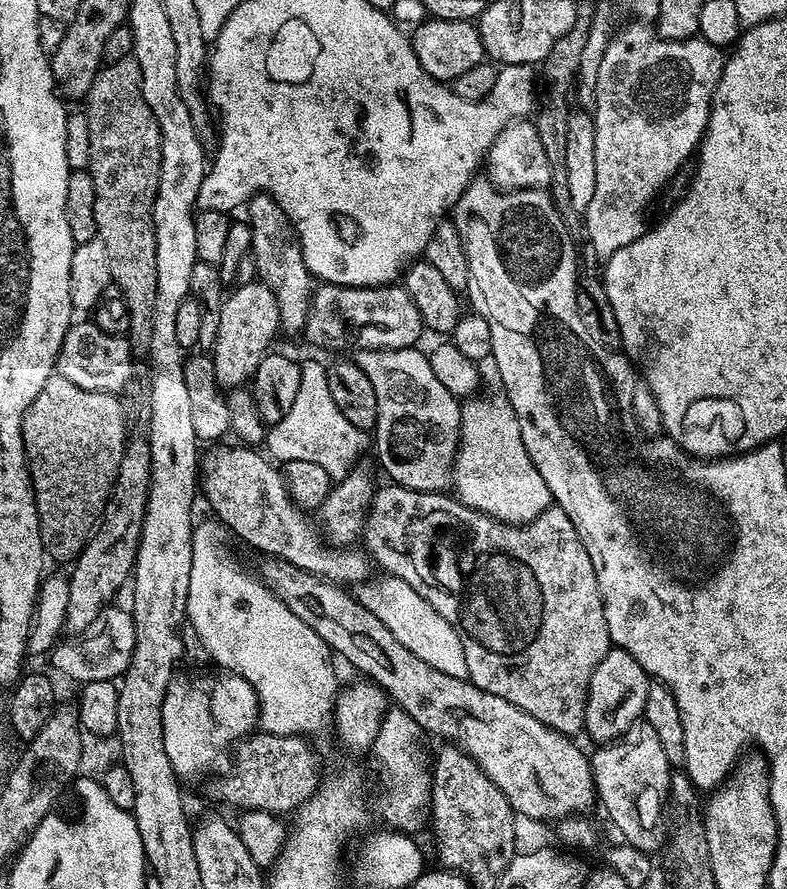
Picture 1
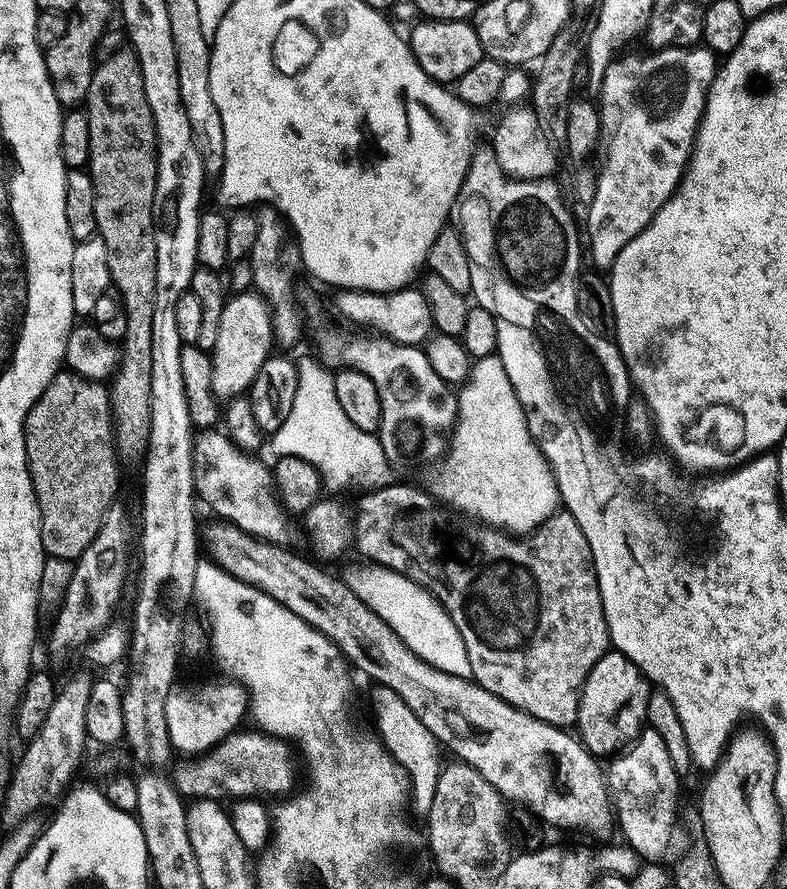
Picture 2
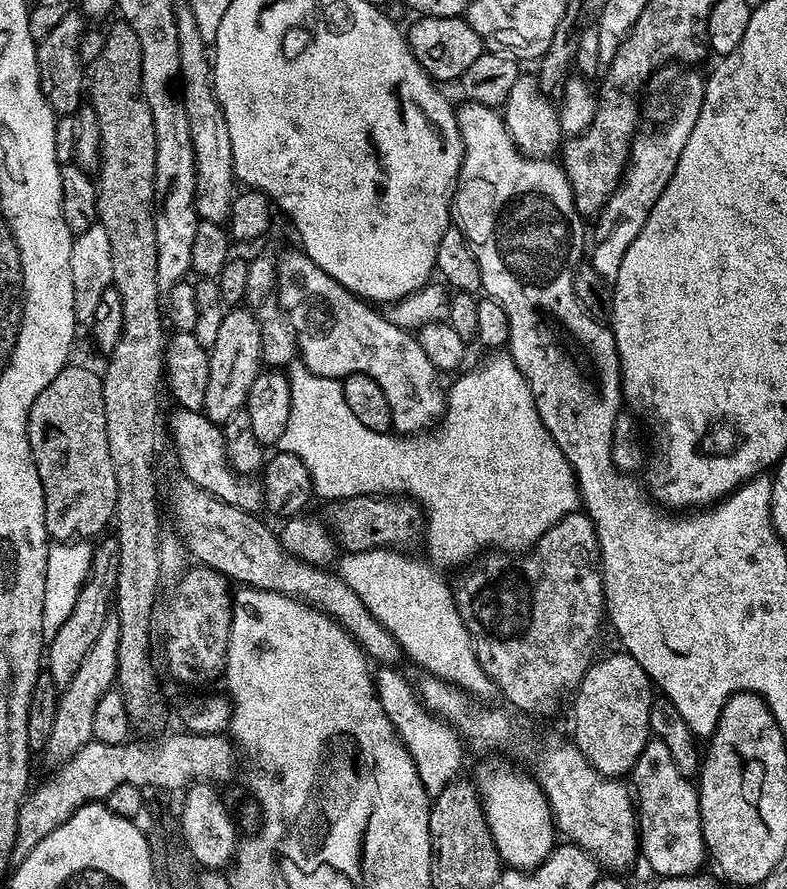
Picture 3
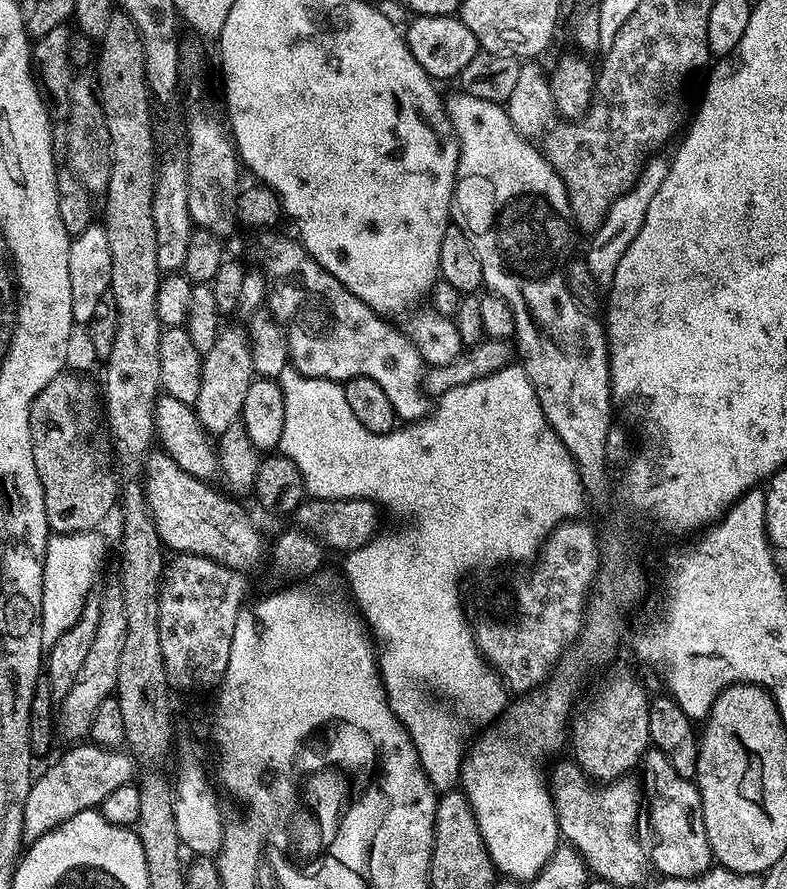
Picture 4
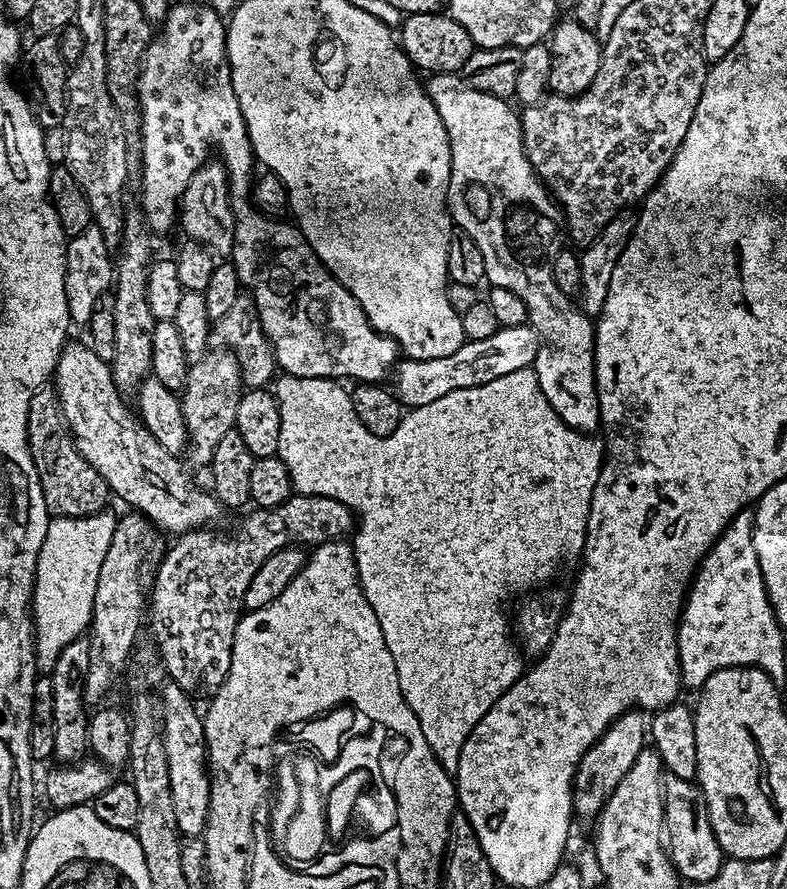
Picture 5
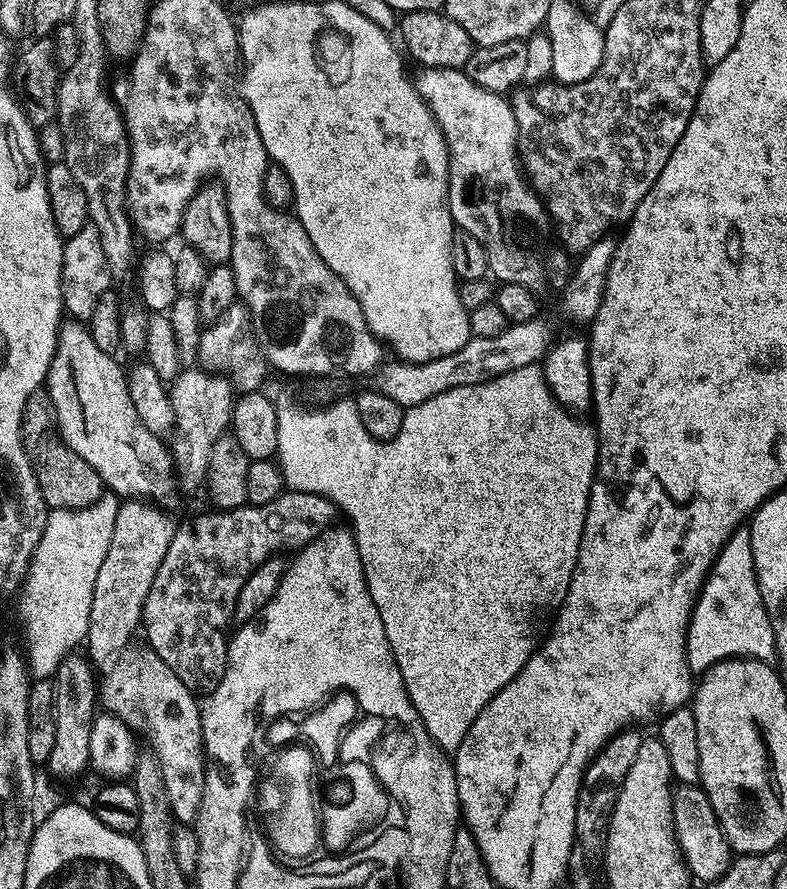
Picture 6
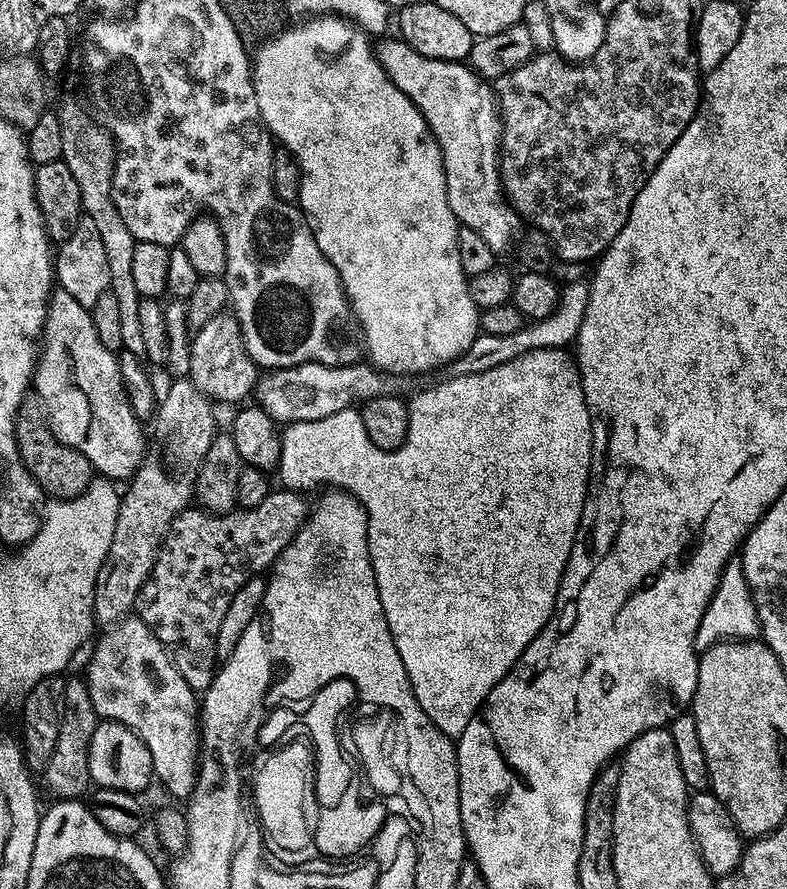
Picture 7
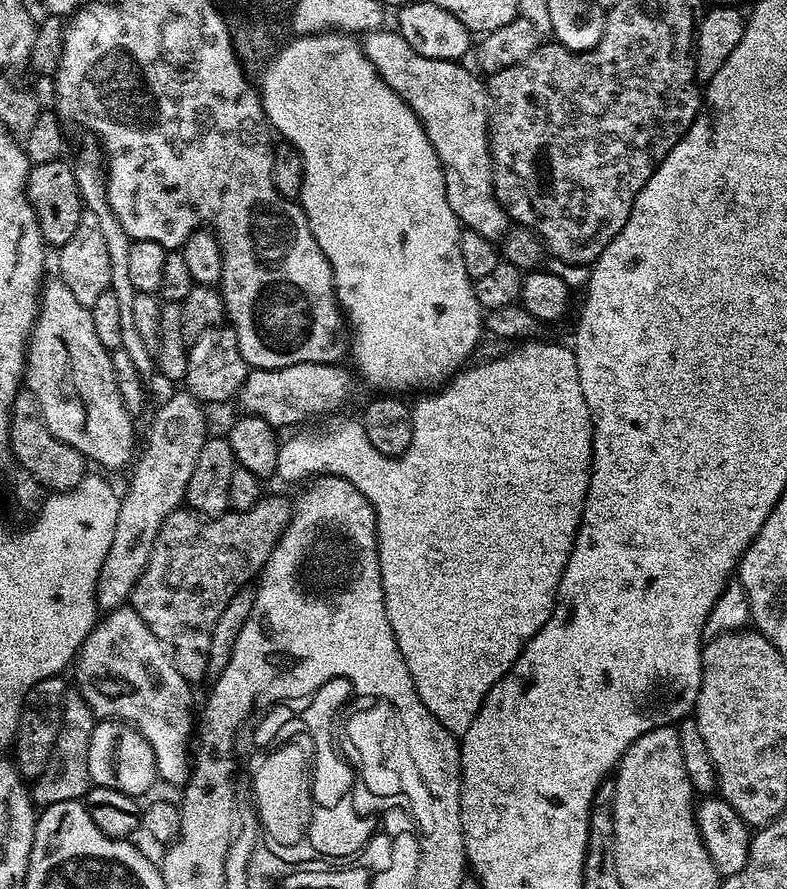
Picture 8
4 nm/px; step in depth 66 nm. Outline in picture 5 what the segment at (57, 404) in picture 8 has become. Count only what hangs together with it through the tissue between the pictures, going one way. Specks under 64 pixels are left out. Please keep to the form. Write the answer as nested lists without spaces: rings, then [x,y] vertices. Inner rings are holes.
[[[65,343],[60,352],[54,373],[54,391],[60,398],[60,411],[64,413],[64,423],[67,424],[76,441],[76,448],[86,458],[86,462],[90,462],[90,466],[94,466],[94,470],[102,474],[102,478],[115,495],[117,492],[128,506],[147,516],[165,533],[193,532],[196,528],[215,525],[215,520],[219,518],[220,512],[222,513],[220,501],[211,491],[199,492],[192,485],[191,478],[184,473],[184,468],[180,465],[181,457],[168,452],[166,446],[157,442],[154,434],[144,429],[137,413],[130,407],[129,401],[128,404],[124,401],[127,399],[114,382],[111,363],[98,358],[98,354],[94,354],[94,350],[87,343],[72,343]]]

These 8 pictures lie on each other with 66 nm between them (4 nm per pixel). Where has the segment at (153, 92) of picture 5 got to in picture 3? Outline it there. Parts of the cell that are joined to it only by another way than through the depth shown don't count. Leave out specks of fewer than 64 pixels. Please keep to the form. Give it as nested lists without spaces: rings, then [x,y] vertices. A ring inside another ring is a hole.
[[[303,250],[288,252],[279,257],[276,266],[276,297],[284,309],[290,326],[296,335],[296,347],[299,359],[304,361],[305,368],[319,376],[328,376],[331,380],[340,380],[350,374],[366,374],[382,386],[386,402],[390,402],[392,426],[400,434],[419,434],[431,429],[444,415],[446,392],[436,381],[438,369],[426,358],[419,339],[411,331],[400,328],[388,320],[387,315],[375,312],[369,301],[342,286],[322,266],[318,266],[308,253]]]

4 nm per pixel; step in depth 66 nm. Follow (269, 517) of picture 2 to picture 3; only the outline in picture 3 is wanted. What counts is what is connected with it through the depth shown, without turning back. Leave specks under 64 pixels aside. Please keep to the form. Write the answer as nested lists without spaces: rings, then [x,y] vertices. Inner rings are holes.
[[[177,407],[175,411],[168,428],[172,431],[172,444],[176,447],[176,458],[180,462],[181,470],[184,471],[183,479],[214,494],[214,498],[230,506],[240,508],[244,512],[259,513],[264,502],[264,489],[255,479],[240,477],[228,464],[221,425],[213,422],[203,412],[181,407]]]

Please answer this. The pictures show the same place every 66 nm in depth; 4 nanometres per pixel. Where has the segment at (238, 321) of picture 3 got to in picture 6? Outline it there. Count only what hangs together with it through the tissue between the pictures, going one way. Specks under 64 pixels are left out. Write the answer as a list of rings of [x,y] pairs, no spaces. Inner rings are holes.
[[[199,367],[185,368],[171,381],[174,431],[170,436],[170,455],[178,488],[184,492],[201,491],[214,442],[229,431],[232,423],[234,388],[223,375]]]

